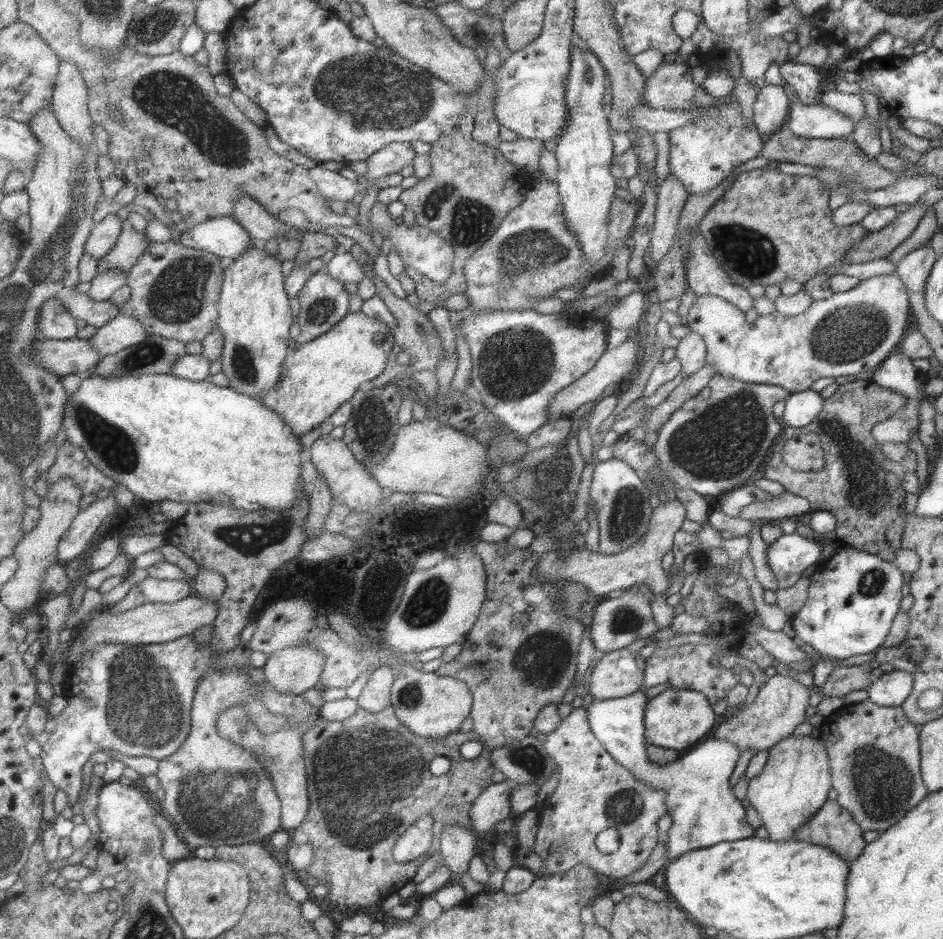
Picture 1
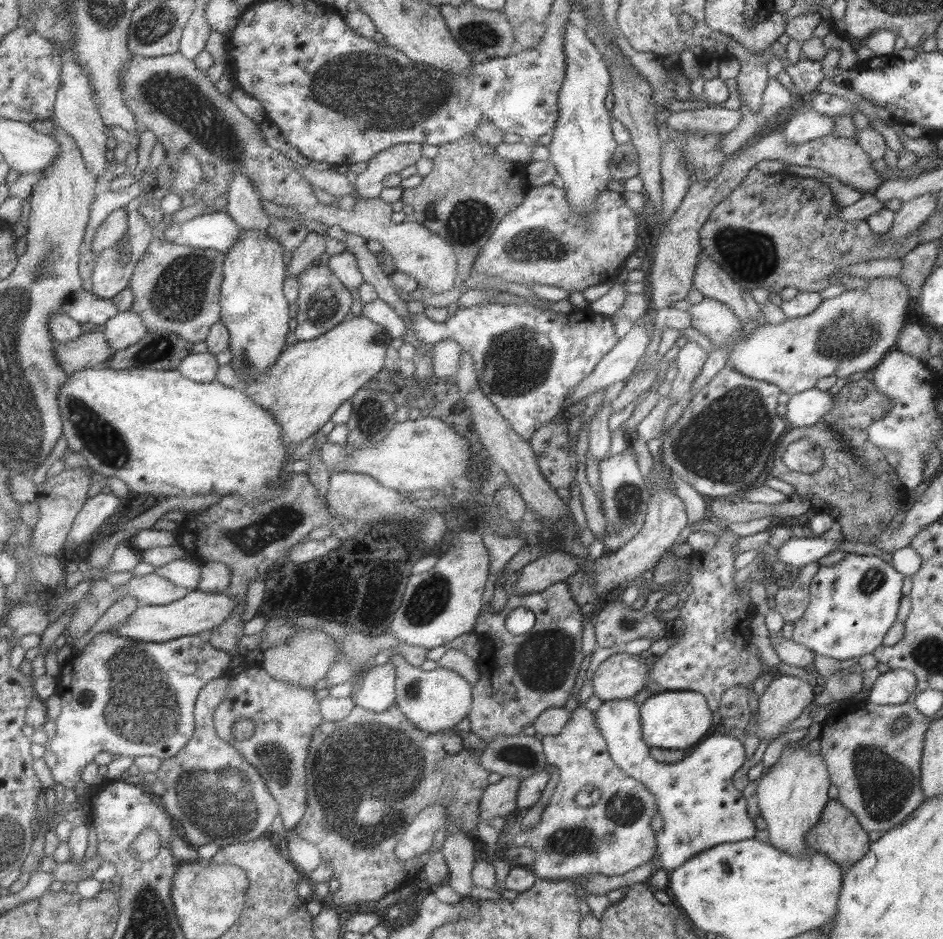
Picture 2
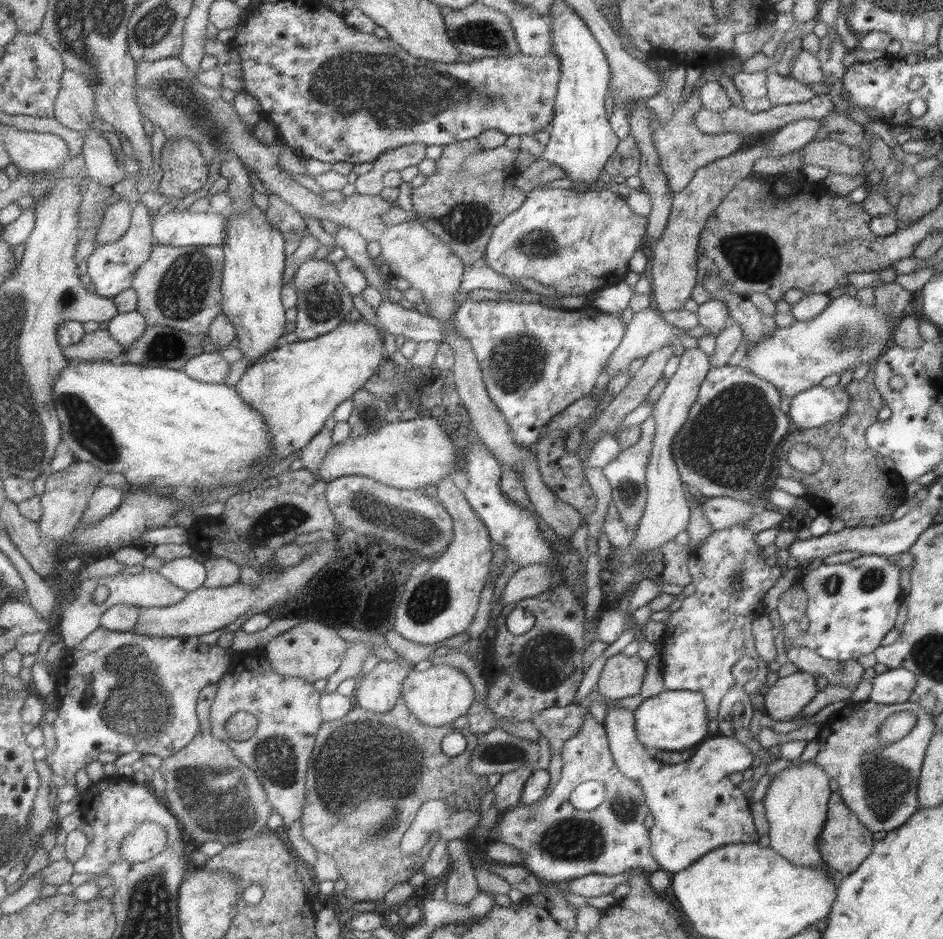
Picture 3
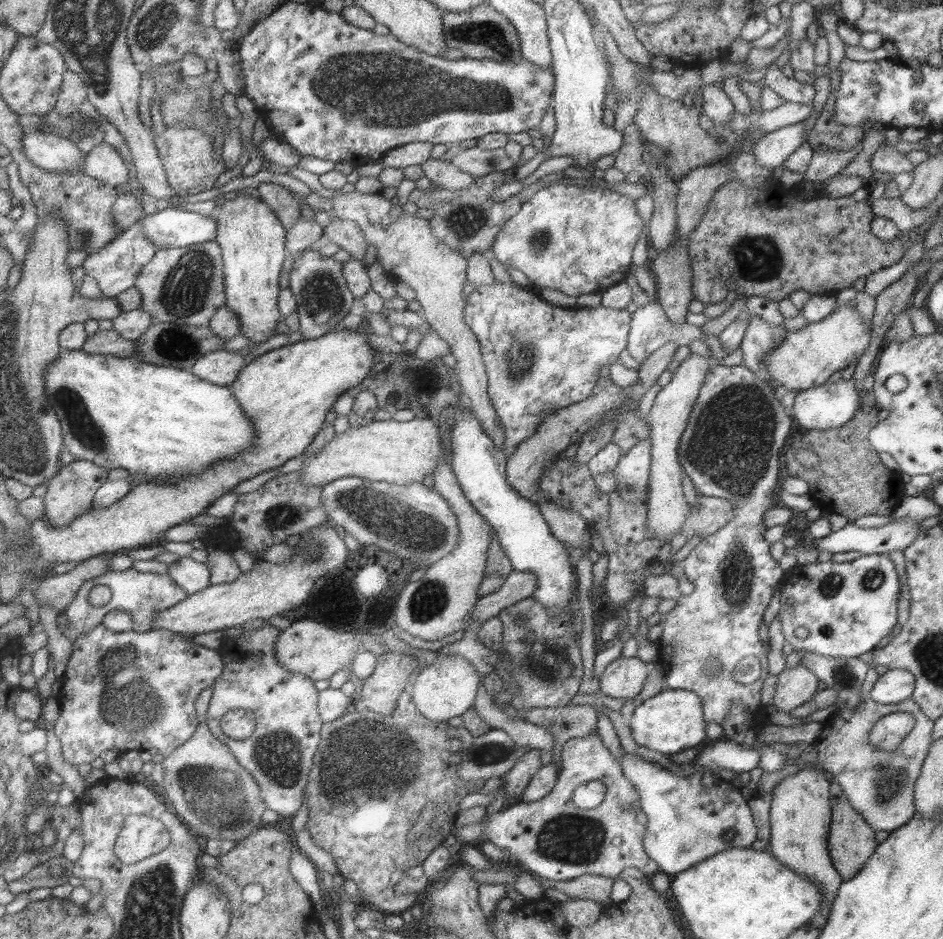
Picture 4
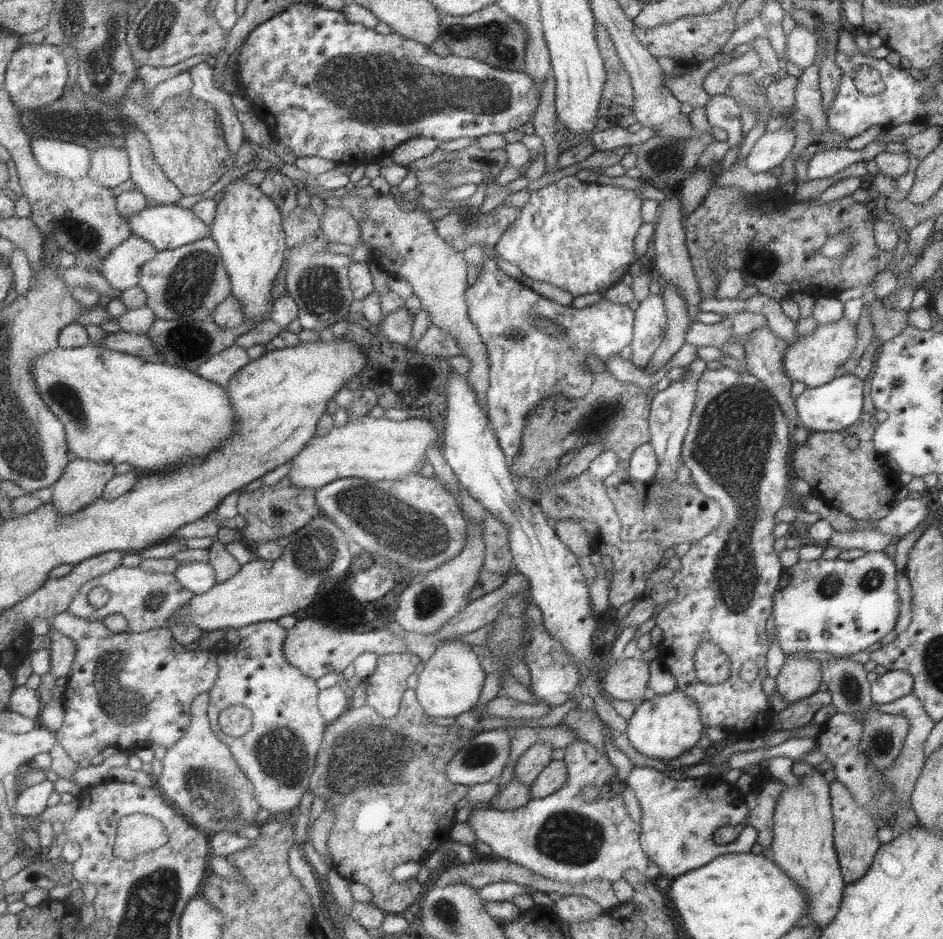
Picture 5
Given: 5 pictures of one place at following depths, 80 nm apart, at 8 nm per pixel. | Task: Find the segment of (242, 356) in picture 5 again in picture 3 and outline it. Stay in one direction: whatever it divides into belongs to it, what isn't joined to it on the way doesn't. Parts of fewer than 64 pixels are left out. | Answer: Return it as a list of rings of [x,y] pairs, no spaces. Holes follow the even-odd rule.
[[[202,352],[192,356],[182,366],[181,370],[189,378],[207,383],[223,383],[223,378],[227,377],[227,367],[229,363],[221,358],[219,352]]]

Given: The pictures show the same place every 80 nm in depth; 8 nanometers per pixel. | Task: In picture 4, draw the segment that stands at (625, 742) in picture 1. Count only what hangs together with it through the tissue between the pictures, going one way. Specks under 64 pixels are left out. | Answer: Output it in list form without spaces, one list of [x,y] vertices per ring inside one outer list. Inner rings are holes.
[[[723,738],[706,741],[705,748],[691,762],[701,771],[685,776],[673,774],[658,763],[646,762],[633,752],[623,753],[618,761],[620,770],[637,791],[640,810],[647,817],[643,848],[659,871],[672,876],[715,853],[731,847],[749,847],[758,839],[747,800],[740,789],[712,772],[749,772],[758,766],[758,760],[757,751]],[[726,830],[734,830],[730,839],[722,837]]]

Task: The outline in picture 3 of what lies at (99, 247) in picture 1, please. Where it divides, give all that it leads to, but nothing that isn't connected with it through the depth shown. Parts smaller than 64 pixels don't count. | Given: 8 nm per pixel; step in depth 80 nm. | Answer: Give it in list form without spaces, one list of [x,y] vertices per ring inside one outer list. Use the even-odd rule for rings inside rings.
[[[123,200],[107,210],[103,219],[102,228],[99,228],[96,243],[98,247],[115,243],[129,230],[133,220],[135,206],[128,200]]]

